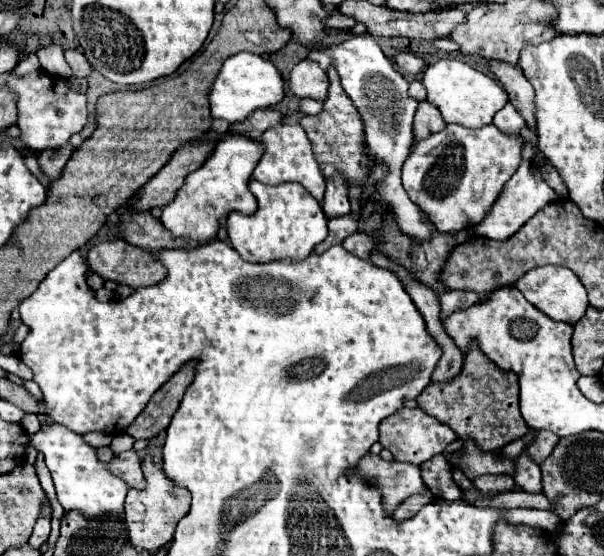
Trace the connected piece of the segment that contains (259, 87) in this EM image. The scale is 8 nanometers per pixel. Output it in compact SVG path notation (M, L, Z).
M239 52L235 56L231 56L229 60L225 60L217 80L213 82L211 96L209 96L211 114L213 114L213 118L221 118L221 120L227 120L231 124L241 122L253 110L279 104L285 98L283 86L285 86L283 76L271 60L257 56L257 54L251 54L251 52Z

